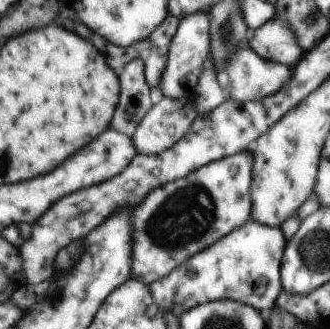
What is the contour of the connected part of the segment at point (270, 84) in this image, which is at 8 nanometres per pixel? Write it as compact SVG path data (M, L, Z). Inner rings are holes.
M249 46L239 48L226 64L223 85L235 101L256 101L275 95L289 79L291 69L259 57Z

